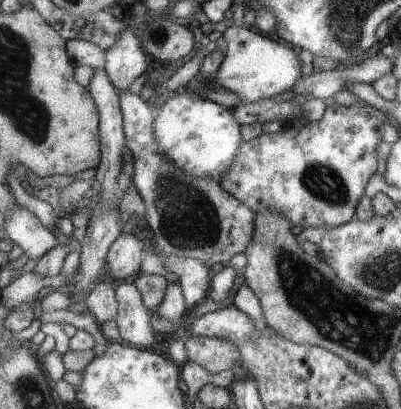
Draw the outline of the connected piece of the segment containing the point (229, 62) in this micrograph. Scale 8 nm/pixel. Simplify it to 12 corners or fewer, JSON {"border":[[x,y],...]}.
{"border":[[232,25],[214,81],[250,103],[306,76],[299,50]]}

